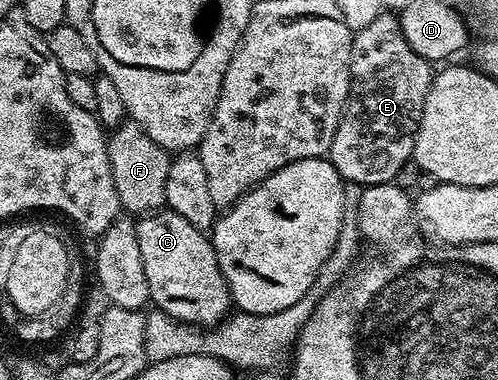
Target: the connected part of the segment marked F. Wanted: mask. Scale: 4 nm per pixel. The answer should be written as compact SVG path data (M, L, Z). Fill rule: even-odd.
M123 123L113 130L106 142L106 150L112 167L112 179L119 206L130 215L135 215L134 213L145 215L161 210L166 204L166 184L171 154L160 148L139 125L133 123Z

